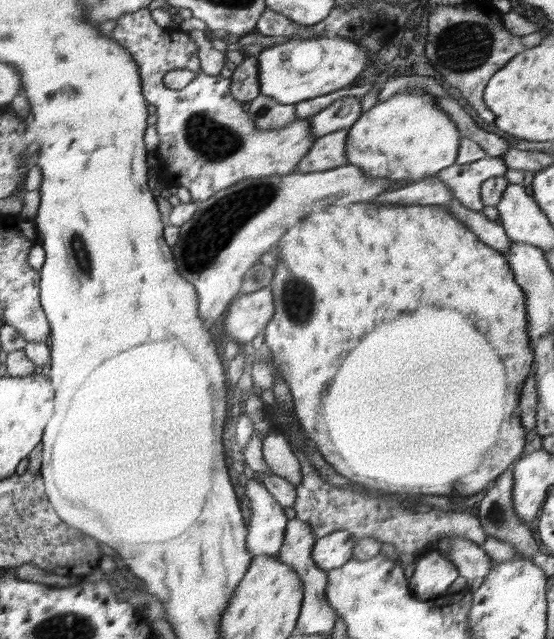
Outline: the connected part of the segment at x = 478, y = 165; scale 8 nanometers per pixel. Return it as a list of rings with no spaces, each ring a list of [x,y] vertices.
[[[489,155],[467,164],[452,164],[436,175],[444,182],[465,208],[480,212],[484,207],[481,200],[481,185],[493,176],[505,176],[509,168],[501,158]]]

